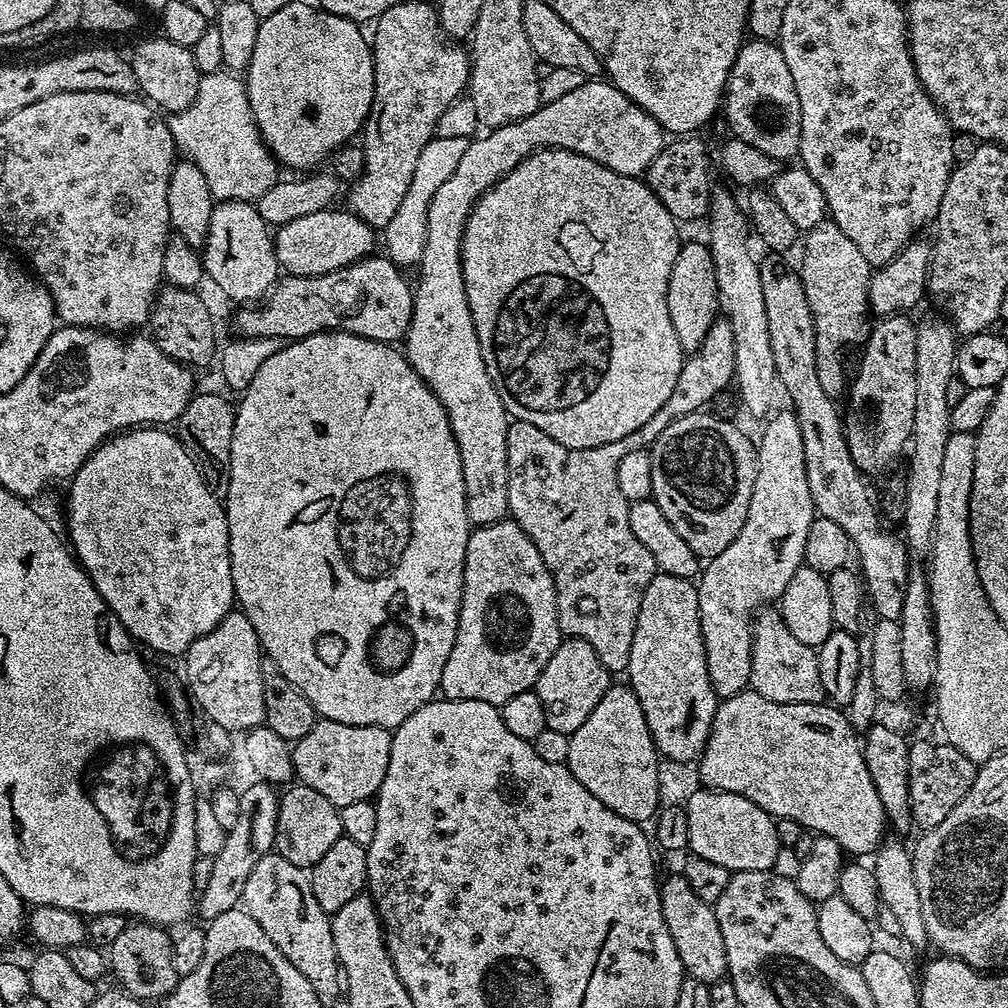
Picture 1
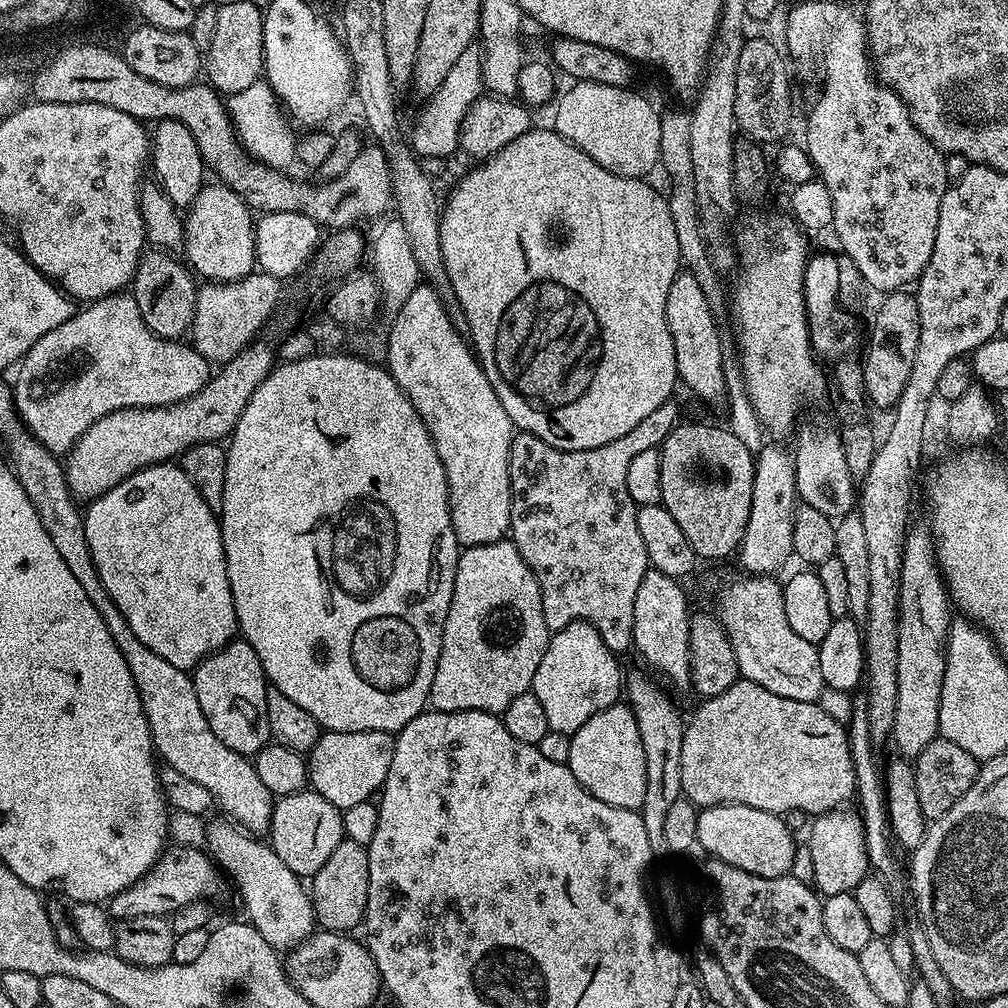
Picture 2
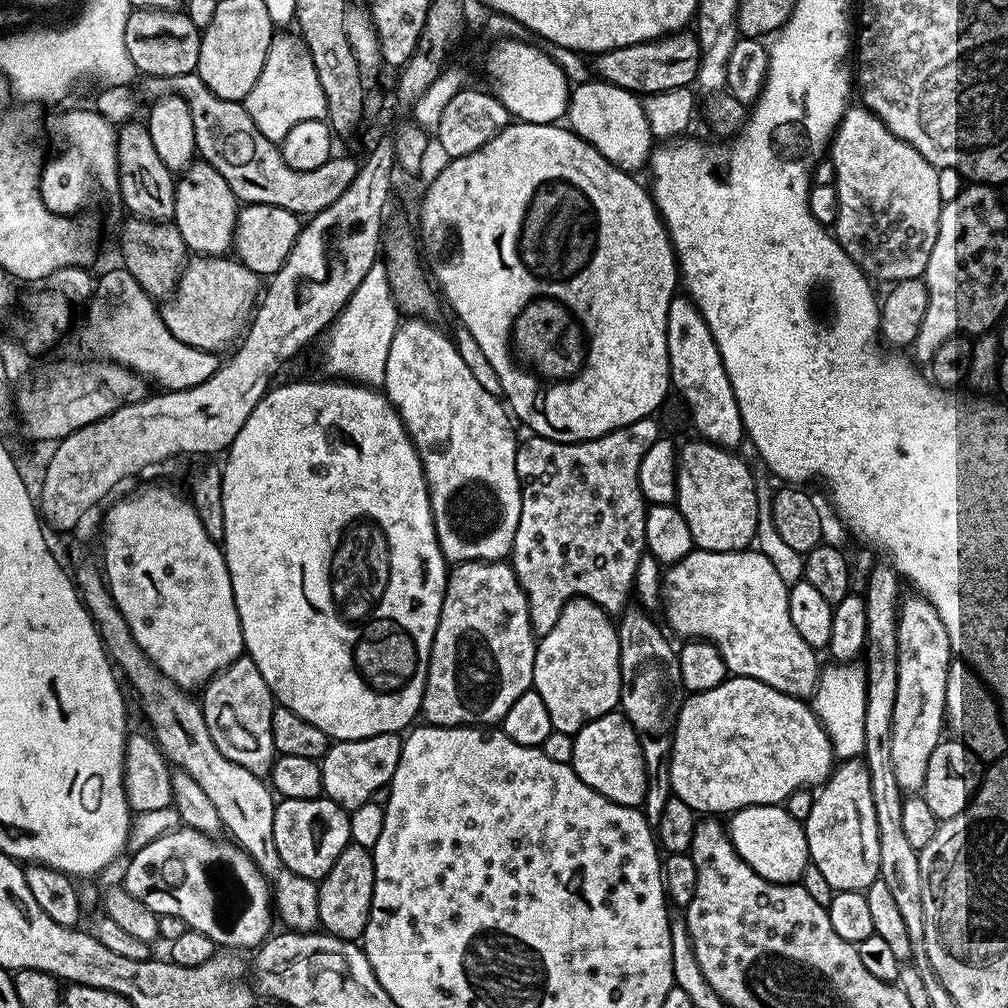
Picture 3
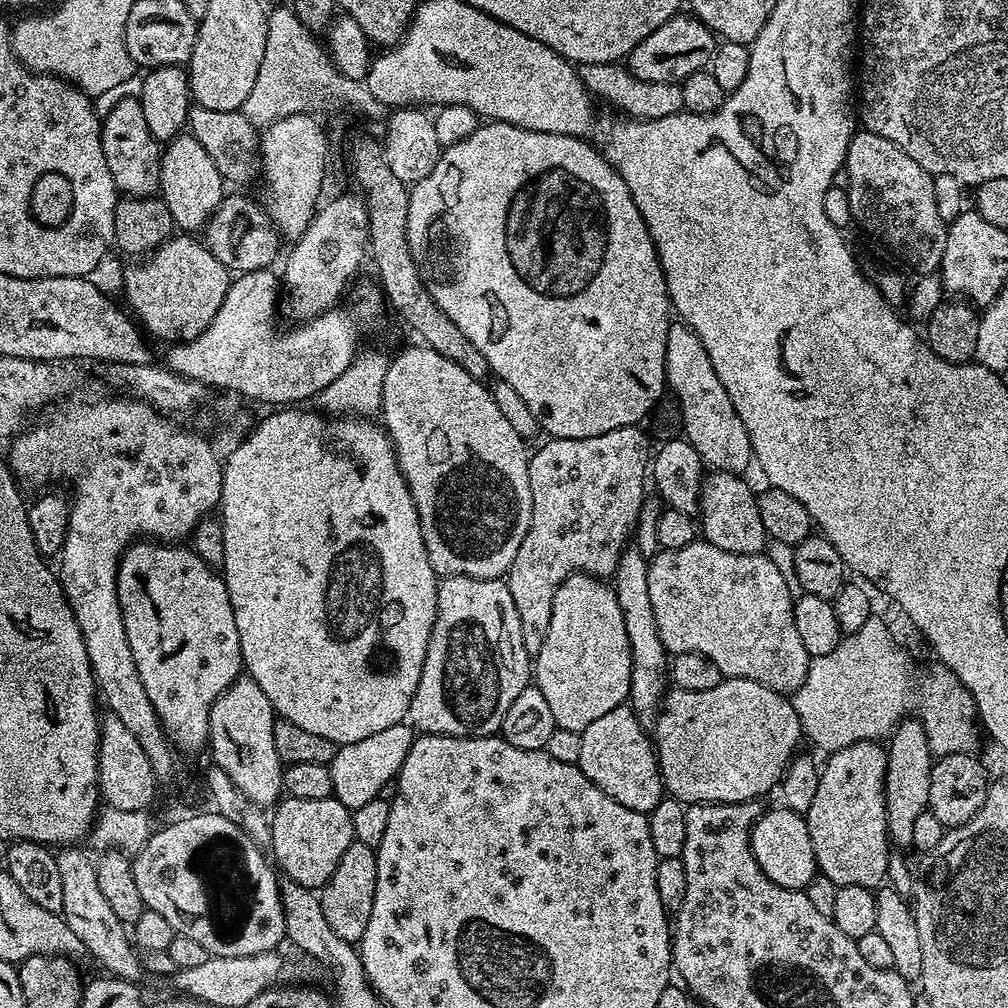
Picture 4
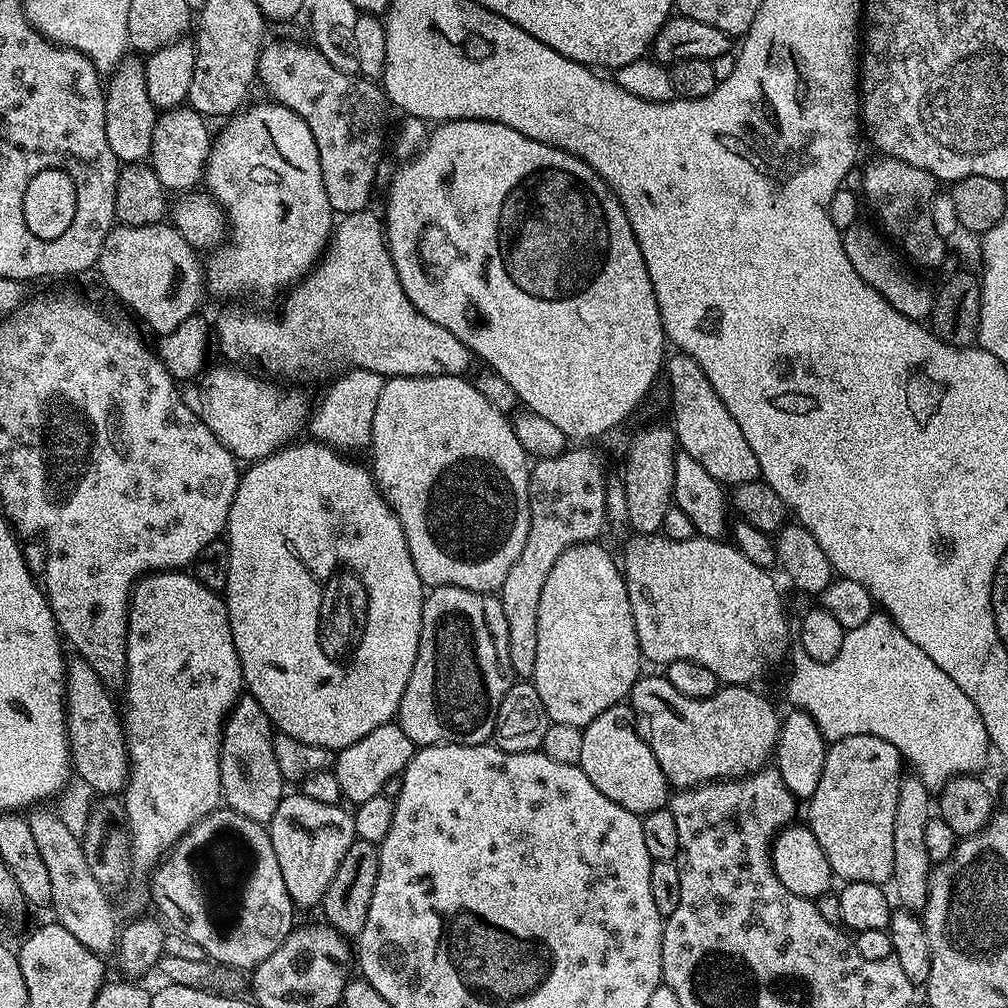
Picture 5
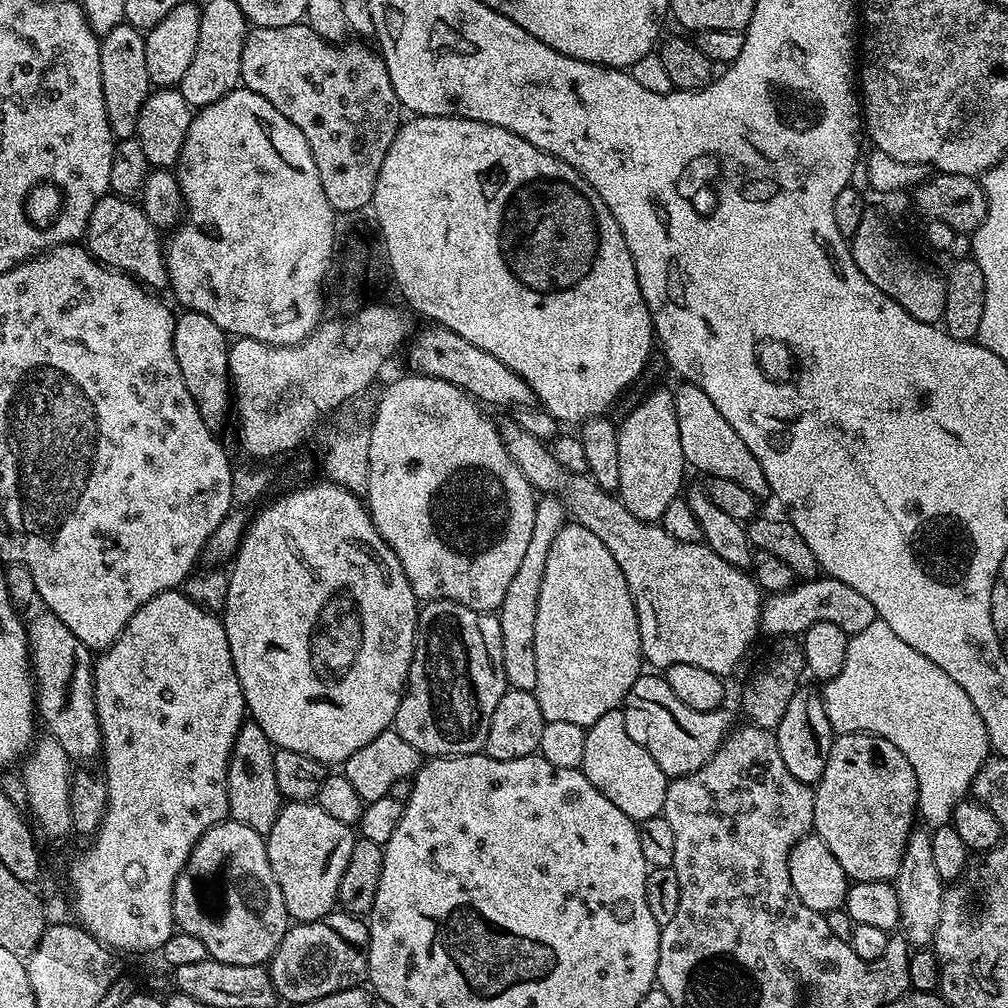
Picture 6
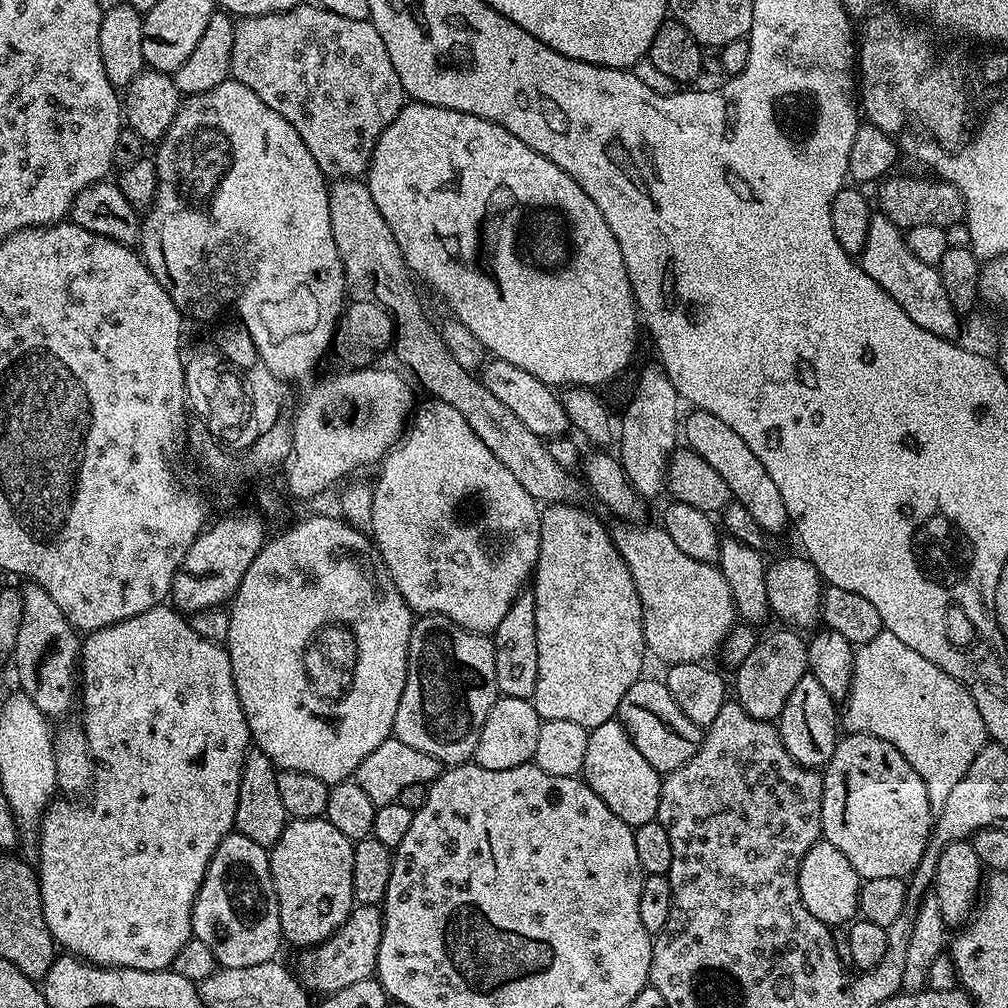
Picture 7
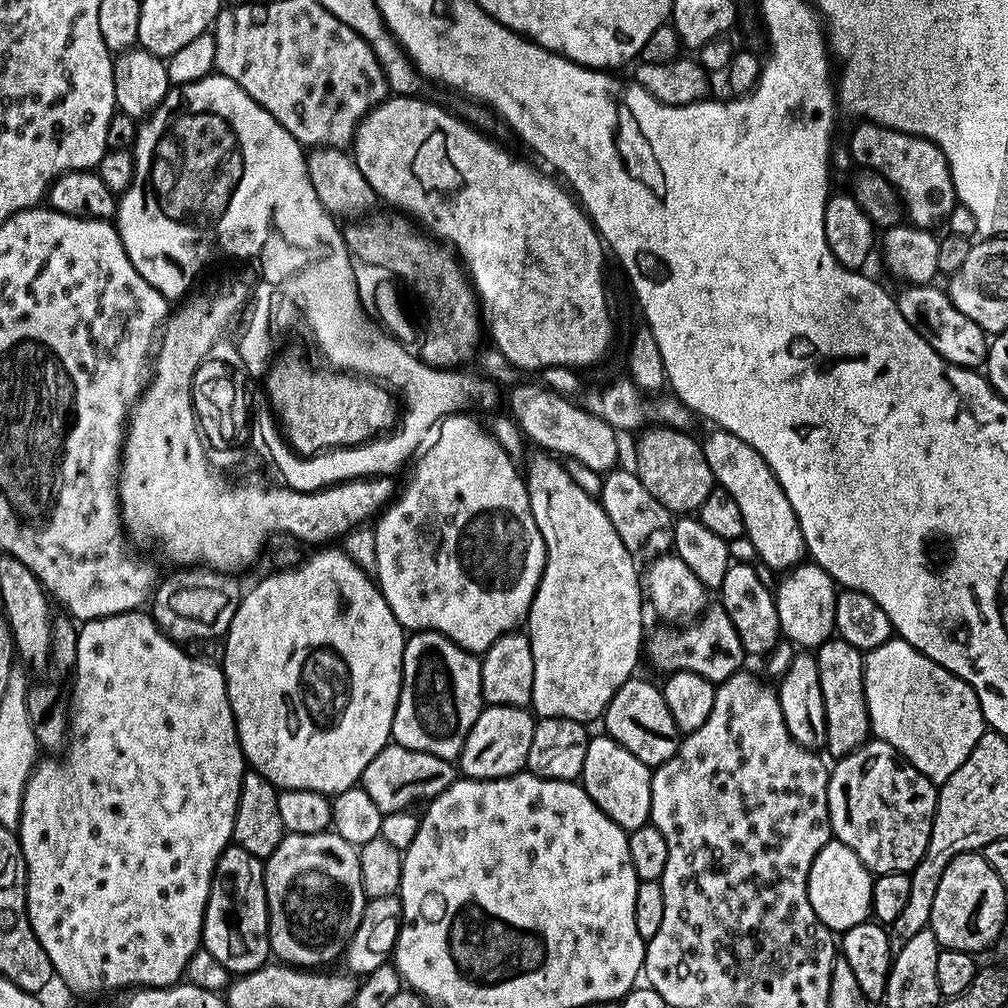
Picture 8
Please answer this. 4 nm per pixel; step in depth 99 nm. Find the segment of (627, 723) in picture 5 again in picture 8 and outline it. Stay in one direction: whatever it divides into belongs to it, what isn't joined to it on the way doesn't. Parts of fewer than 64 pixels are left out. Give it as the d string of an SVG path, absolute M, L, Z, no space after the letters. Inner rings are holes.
M606 734L593 735L586 746L586 762L582 766L579 779L586 794L620 828L631 830L640 828L650 820L650 782L653 769L638 762L626 746L611 740Z

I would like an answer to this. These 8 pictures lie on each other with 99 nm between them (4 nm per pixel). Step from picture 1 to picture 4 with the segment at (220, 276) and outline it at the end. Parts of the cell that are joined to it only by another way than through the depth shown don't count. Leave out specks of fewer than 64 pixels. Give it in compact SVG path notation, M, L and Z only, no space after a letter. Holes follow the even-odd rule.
M181 134L163 145L160 154L158 196L170 210L172 223L177 229L188 234L199 233L216 212L225 195L226 181L220 175L218 166L214 166L210 154L206 154L202 142L198 142L198 138L190 134Z

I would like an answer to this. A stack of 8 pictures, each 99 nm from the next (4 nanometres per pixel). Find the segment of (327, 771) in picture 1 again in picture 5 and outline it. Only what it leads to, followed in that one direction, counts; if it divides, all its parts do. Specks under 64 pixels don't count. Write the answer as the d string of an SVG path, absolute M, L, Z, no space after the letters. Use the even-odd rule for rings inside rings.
M396 722L378 726L378 730L370 730L366 738L358 738L358 742L339 749L334 756L334 771L341 797L355 806L381 795L387 789L384 787L403 773L404 767L412 760L413 751L412 740L406 738L406 730L402 730Z

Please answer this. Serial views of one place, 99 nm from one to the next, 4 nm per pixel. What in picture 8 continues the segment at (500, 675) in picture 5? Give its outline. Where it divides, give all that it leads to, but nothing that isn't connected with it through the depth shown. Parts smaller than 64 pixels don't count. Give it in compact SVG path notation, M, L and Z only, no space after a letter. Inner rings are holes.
M412 632L404 641L404 657L402 658L402 690L398 698L398 710L394 710L394 726L392 727L392 740L397 744L406 746L410 750L418 750L426 754L434 754L443 760L459 761L460 751L466 742L466 734L470 734L470 726L478 722L478 714L486 706L482 694L482 670L480 669L481 657L474 652L468 652L462 646L455 644L450 638L446 638L437 632Z

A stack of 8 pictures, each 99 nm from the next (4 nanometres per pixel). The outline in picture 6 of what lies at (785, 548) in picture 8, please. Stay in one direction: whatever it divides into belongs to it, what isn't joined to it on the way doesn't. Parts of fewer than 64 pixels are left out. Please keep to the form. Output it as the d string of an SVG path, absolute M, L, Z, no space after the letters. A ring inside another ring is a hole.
M687 382L681 383L679 386L681 388L675 389L674 395L678 414L678 438L682 438L685 465L692 467L693 464L698 471L705 472L705 477L708 478L721 476L730 482L738 482L738 486L742 486L742 490L750 490L750 494L754 494L757 498L767 497L769 490L766 474L762 474L762 466L758 466L758 458L754 458L754 454L750 454L750 446L746 446L746 442L742 442L738 430L734 430L734 426L730 426L730 422L726 422L726 418L722 418L722 414L718 414L714 402L710 402L708 395L703 390L698 390L698 386Z

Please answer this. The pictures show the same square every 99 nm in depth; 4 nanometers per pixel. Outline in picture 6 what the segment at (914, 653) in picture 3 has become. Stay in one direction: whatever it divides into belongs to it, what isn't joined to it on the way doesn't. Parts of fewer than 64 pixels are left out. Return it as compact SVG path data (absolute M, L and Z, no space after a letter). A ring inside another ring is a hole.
M913 827L908 835L906 850L902 854L902 866L894 881L898 894L899 931L916 950L924 950L931 945L938 930L938 918L942 918L942 898L946 882L934 866L934 846L932 832L927 827Z

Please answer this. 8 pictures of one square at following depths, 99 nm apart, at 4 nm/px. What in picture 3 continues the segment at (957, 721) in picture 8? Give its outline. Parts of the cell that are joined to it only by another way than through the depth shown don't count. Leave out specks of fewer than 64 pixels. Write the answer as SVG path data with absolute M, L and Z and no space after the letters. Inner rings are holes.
M832 662L821 667L820 676L816 679L816 691L810 697L810 707L820 720L820 725L830 738L832 753L837 761L854 760L864 755L864 723L866 722L866 682L864 665L860 662Z

